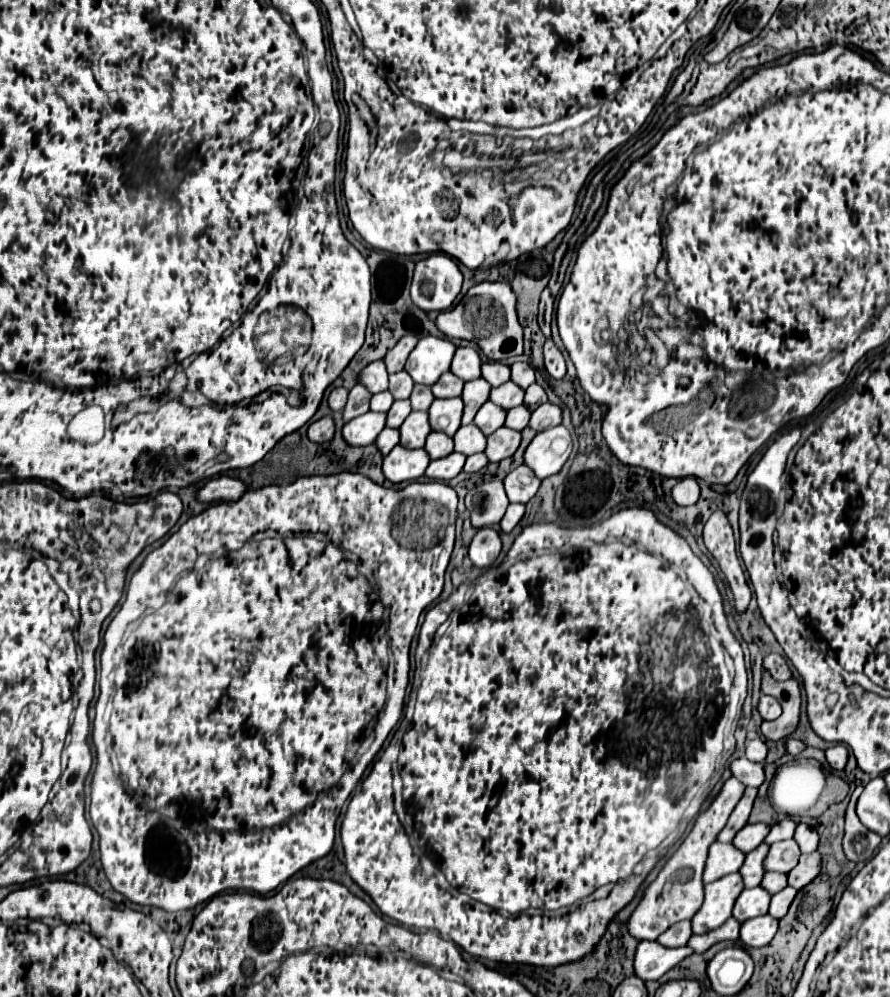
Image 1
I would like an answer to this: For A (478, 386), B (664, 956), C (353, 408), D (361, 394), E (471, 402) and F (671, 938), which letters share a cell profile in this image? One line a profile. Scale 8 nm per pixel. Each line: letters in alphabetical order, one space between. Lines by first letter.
A E
B
C D
F

